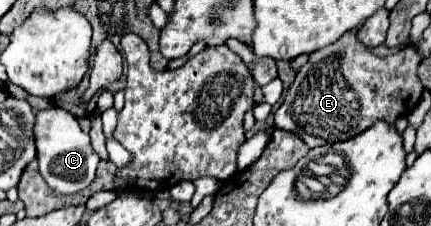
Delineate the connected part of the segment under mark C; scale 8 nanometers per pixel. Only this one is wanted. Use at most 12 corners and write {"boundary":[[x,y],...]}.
{"boundary":[[67,110],[35,112],[39,174],[75,194],[99,156]]}

